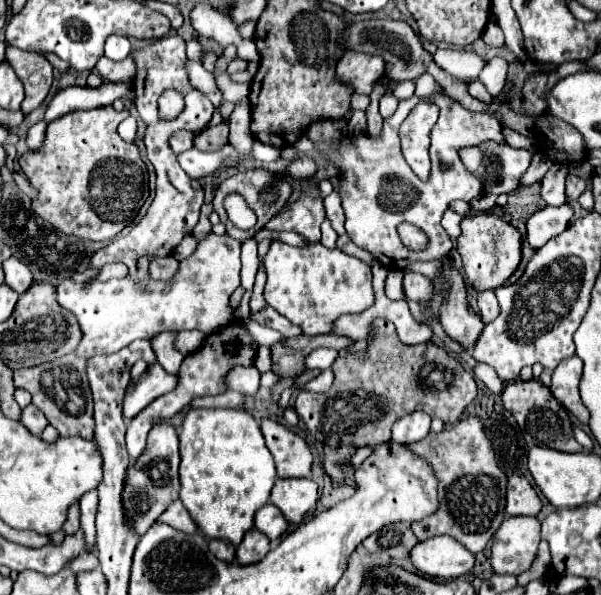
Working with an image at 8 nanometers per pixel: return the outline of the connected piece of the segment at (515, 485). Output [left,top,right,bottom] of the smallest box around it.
[506,475,542,516]

